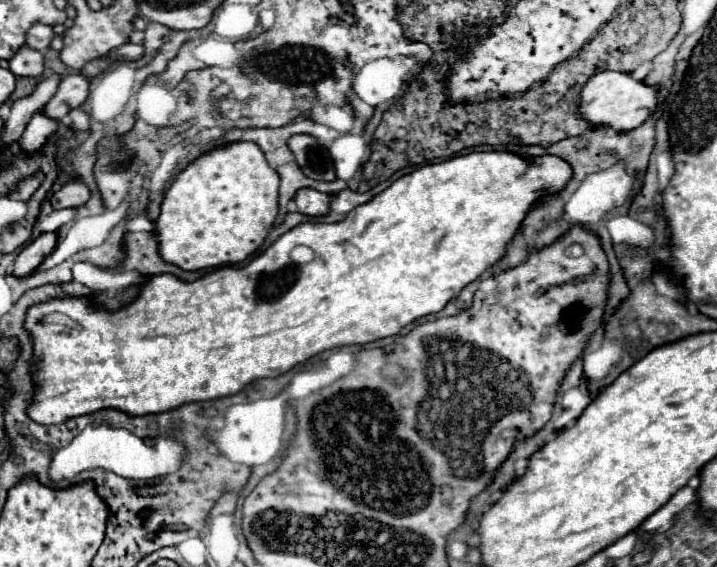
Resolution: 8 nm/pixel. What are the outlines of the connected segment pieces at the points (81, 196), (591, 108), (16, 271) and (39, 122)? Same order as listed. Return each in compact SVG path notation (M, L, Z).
M70 181L50 197L50 203L54 209L66 209L66 207L80 207L88 199L90 189L80 181Z
M602 71L592 75L580 93L580 103L576 113L594 127L610 127L614 131L632 131L646 121L646 117L656 109L656 89L648 87L644 81L636 81L630 73Z
M44 233L38 239L34 239L28 247L24 247L18 253L10 275L12 277L26 277L28 273L32 273L44 261L44 257L48 257L52 253L52 249L56 247L56 241L58 241L56 233Z
M42 111L34 113L32 119L26 125L26 131L20 139L20 149L24 149L26 153L34 153L40 151L42 145L46 143L46 139L56 131L56 121L48 119L46 115L42 115Z

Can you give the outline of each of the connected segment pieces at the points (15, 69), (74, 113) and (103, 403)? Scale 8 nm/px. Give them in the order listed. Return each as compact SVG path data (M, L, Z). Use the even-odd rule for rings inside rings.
M22 45L22 49L18 49L18 53L8 61L8 69L18 77L40 77L44 71L44 55Z
M78 107L78 109L70 109L68 117L72 119L72 125L74 125L76 129L82 129L82 131L88 131L88 129L90 129L88 115L82 111L82 107Z
M500 151L468 153L462 157L452 157L442 163L430 163L430 165L418 167L416 171L402 175L390 187L386 187L382 193L372 197L372 201L354 207L346 215L346 219L342 219L338 223L318 223L316 221L316 223L296 225L288 233L280 235L262 255L254 257L246 265L246 269L222 267L222 269L216 269L192 283L184 283L184 281L176 279L174 275L152 275L152 277L148 277L146 285L140 285L136 299L118 311L108 311L108 309L96 307L94 303L88 301L88 297L62 297L62 299L50 299L44 303L30 305L26 309L24 329L32 337L34 353L30 359L32 399L30 399L26 415L40 425L56 425L56 423L64 423L64 421L80 417L80 415L96 413L100 409L118 409L122 413L130 413L130 417L164 413L164 411L172 411L184 403L210 401L210 399L234 395L240 389L244 389L248 383L252 383L256 379L264 379L264 377L278 377L278 375L290 371L292 367L296 367L298 363L304 363L306 359L310 359L322 351L338 349L344 345L366 345L376 339L396 335L404 325L416 321L418 317L438 313L452 297L456 297L462 291L462 287L466 287L470 281L474 281L486 267L490 267L498 259L502 259L506 243L518 233L522 219L532 209L532 203L536 203L536 199L546 193L556 193L556 191L564 189L564 185L568 183L570 177L572 177L570 165L554 155L546 155L546 157L536 159L536 163L528 163L512 153L500 153ZM296 245L310 247L314 251L314 259L310 263L294 267L294 263L290 259L290 251ZM54 313L60 313L64 317L64 321L54 323Z

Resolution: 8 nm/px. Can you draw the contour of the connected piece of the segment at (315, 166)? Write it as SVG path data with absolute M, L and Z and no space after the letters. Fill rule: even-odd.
M292 135L288 139L288 147L296 157L296 163L304 171L304 175L320 181L334 181L334 163L330 155L322 149L318 139L310 135Z

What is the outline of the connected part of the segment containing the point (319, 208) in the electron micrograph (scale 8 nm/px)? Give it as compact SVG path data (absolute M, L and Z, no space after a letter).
M298 189L298 193L294 195L294 201L296 201L300 213L310 215L310 217L318 217L318 215L328 213L330 195L316 191L316 189Z

